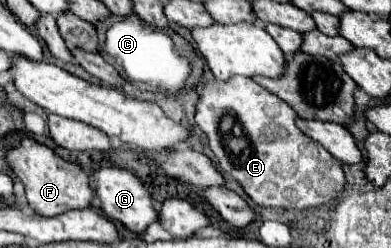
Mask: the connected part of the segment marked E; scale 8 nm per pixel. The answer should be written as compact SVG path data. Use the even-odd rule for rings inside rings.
M246 77L206 83L196 105L196 123L206 133L220 169L234 177L258 207L320 207L334 201L346 185L342 163L328 149L304 135L296 119L298 113L286 101L270 95L254 79ZM224 117L232 117L234 123L230 129Z

